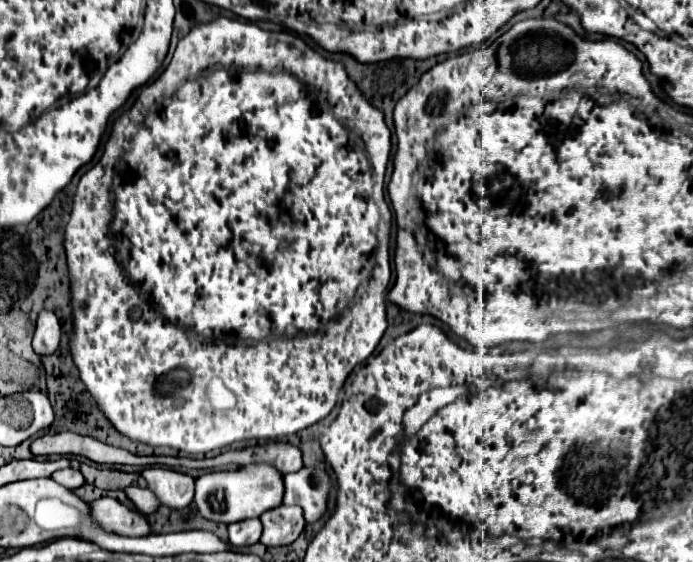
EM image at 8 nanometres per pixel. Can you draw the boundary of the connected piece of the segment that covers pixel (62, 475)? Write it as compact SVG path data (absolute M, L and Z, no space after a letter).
M62 469L62 471L56 471L52 475L52 479L60 485L64 485L66 489L78 489L84 485L84 475L78 471L78 469Z

